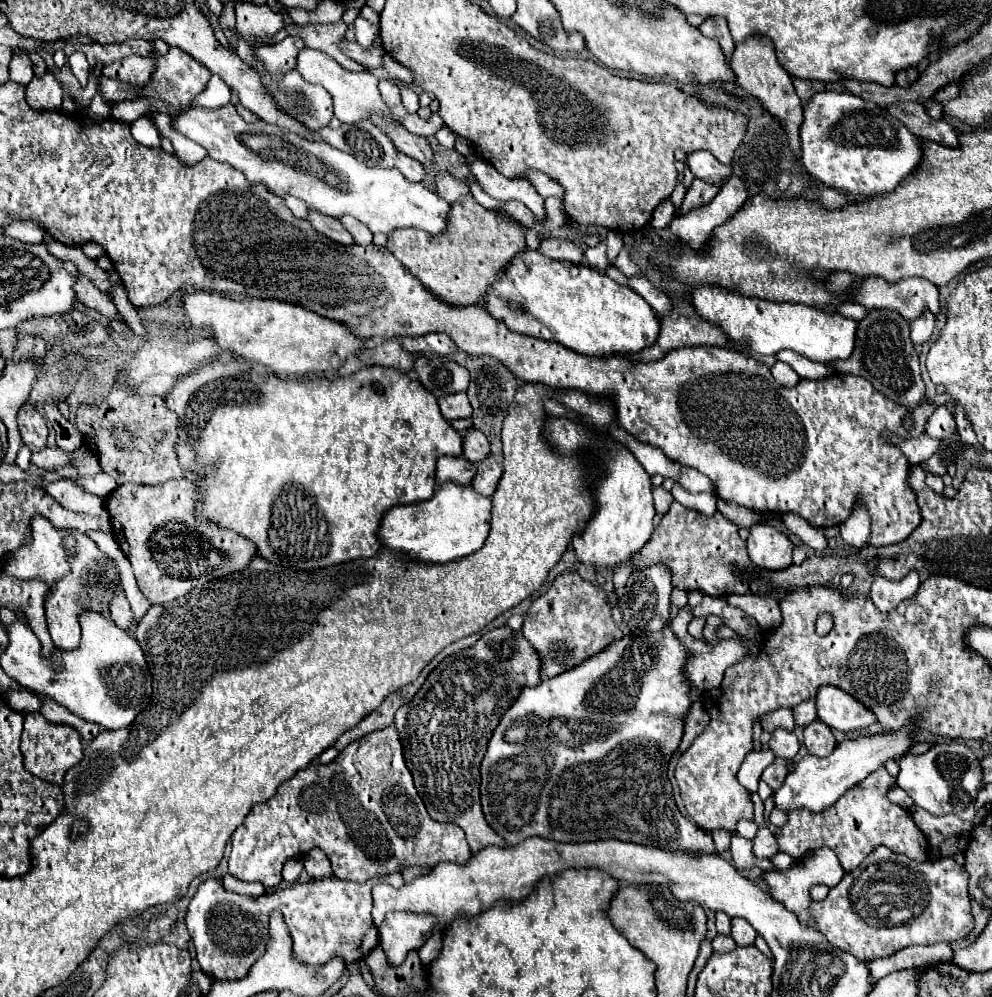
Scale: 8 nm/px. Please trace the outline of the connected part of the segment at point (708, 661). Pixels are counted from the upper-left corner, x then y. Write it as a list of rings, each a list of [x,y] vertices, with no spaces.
[[[685,605],[678,611],[678,615],[672,619],[672,629],[674,629],[674,633],[676,633],[676,635],[684,641],[684,645],[692,651],[692,657],[690,657],[690,661],[686,663],[686,677],[688,677],[690,683],[692,683],[694,687],[698,687],[700,691],[718,689],[720,683],[722,683],[724,671],[726,671],[730,665],[740,663],[750,651],[748,651],[748,647],[746,647],[742,641],[738,641],[738,639],[722,639],[722,641],[718,641],[716,645],[706,645],[706,641],[696,641],[687,631],[687,626],[693,619],[691,609],[692,607],[690,605]]]

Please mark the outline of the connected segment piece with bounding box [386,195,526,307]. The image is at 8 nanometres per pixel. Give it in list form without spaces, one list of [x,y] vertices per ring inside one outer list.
[[[462,195],[456,203],[452,203],[448,211],[446,231],[442,235],[428,235],[422,229],[396,229],[388,235],[386,247],[432,295],[440,297],[440,301],[446,301],[448,305],[460,307],[460,305],[474,305],[476,301],[480,301],[490,283],[496,281],[496,275],[508,267],[510,257],[526,249],[526,241],[524,241],[524,227],[508,213],[486,211],[482,205],[476,205],[472,195]]]

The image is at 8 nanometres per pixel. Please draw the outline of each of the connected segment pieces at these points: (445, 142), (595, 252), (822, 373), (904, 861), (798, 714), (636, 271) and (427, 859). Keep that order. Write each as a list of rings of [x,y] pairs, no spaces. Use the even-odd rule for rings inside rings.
[[[448,127],[441,128],[441,135],[435,135],[438,142],[448,149],[453,149],[456,140],[456,134]]]
[[[600,241],[596,247],[586,249],[584,259],[586,259],[586,263],[588,263],[590,267],[604,271],[604,269],[610,265],[610,263],[608,263],[608,257],[606,257],[606,243]]]
[[[780,351],[778,361],[788,363],[802,379],[824,379],[824,377],[830,377],[836,373],[836,369],[832,365],[808,361],[806,357],[800,357],[798,353],[792,353],[792,351]]]
[[[880,845],[874,849],[874,853],[870,857],[866,857],[864,863],[860,863],[852,873],[846,873],[842,877],[842,881],[832,887],[826,895],[826,899],[822,901],[812,901],[810,903],[810,915],[814,919],[814,925],[820,933],[824,933],[828,937],[828,941],[838,947],[838,949],[844,949],[856,957],[860,957],[862,961],[872,961],[876,957],[890,957],[894,955],[896,951],[904,949],[904,947],[910,947],[910,945],[934,945],[934,943],[940,943],[940,941],[948,941],[948,943],[954,943],[954,941],[960,941],[964,939],[972,929],[974,929],[974,917],[970,913],[970,895],[968,895],[968,873],[962,865],[958,865],[952,857],[942,857],[942,859],[936,859],[936,861],[924,861],[924,863],[918,863],[918,861],[912,861],[908,859],[906,855],[900,855],[900,853],[894,853],[890,851],[888,847]]]
[[[806,699],[800,705],[796,705],[794,709],[794,717],[796,717],[796,725],[810,725],[812,721],[818,719],[816,715],[816,699]]]
[[[629,234],[623,235],[624,247],[616,258],[614,265],[627,277],[634,275],[643,275],[640,268],[635,265],[630,258],[630,251],[633,248],[634,236]]]
[[[394,727],[372,731],[358,741],[352,741],[334,761],[326,765],[312,761],[292,779],[278,785],[276,797],[256,803],[232,837],[234,845],[228,861],[228,873],[240,881],[258,881],[266,885],[266,889],[278,885],[278,879],[282,879],[282,865],[288,859],[302,857],[312,847],[322,847],[336,877],[350,881],[364,881],[376,875],[400,871],[402,865],[432,867],[440,861],[466,863],[472,855],[464,831],[456,823],[438,823],[426,813],[426,807],[414,787],[412,773],[406,767],[404,749]]]

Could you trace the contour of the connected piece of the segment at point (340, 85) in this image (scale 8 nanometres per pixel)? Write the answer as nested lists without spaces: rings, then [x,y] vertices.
[[[302,49],[300,55],[298,55],[298,71],[300,75],[306,79],[306,81],[312,81],[312,83],[320,83],[324,85],[332,99],[334,99],[334,115],[342,121],[342,123],[358,123],[362,119],[366,119],[368,111],[382,111],[386,115],[392,117],[390,109],[386,107],[386,103],[382,101],[380,97],[380,91],[378,91],[378,77],[370,71],[362,71],[362,73],[352,73],[352,71],[346,71],[342,69],[334,59],[330,59],[326,53],[322,51],[316,51],[316,49]]]

